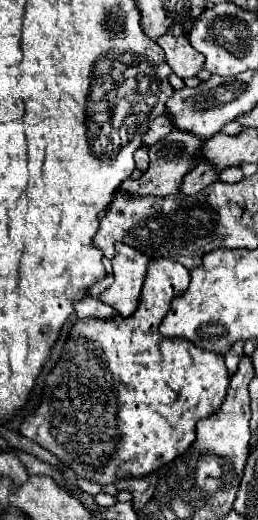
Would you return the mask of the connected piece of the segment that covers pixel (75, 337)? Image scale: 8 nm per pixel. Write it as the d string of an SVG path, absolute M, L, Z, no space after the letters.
M151 260L149 268L147 268L147 278L145 278L145 284L143 284L143 292L141 292L141 302L139 302L139 308L137 308L135 314L131 314L129 318L115 316L109 322L103 322L103 320L83 320L83 322L77 322L73 326L73 330L69 332L69 338L67 338L67 342L63 346L63 354L61 354L59 362L55 364L53 372L47 376L47 388L45 388L41 406L35 408L25 418L25 422L21 424L21 434L27 436L33 442L39 442L45 450L53 452L61 462L65 462L71 470L75 470L77 476L81 476L81 478L85 478L89 482L101 484L101 486L115 484L117 480L123 480L125 476L149 476L149 472L155 472L157 468L169 464L171 460L175 460L177 456L181 456L185 450L189 450L189 446L195 440L195 424L199 420L203 420L203 418L213 416L219 410L221 402L225 400L227 384L229 384L229 374L227 374L223 356L217 356L215 352L203 352L203 350L195 348L193 344L189 344L185 340L165 340L165 338L159 336L157 328L159 328L161 320L169 312L173 298L179 296L187 288L187 284L189 284L189 270L185 270L181 264L177 264L173 260Z

